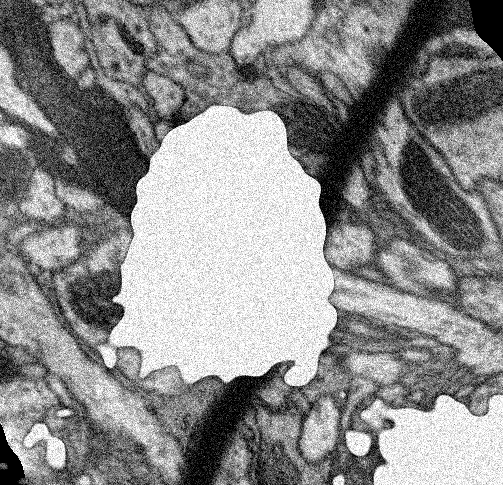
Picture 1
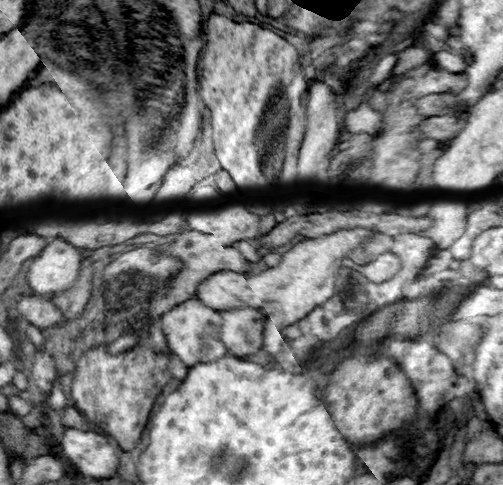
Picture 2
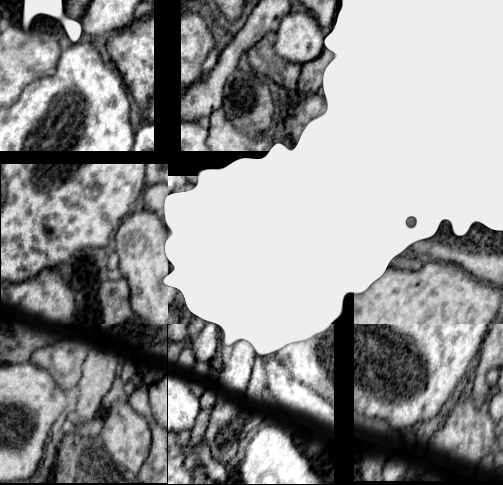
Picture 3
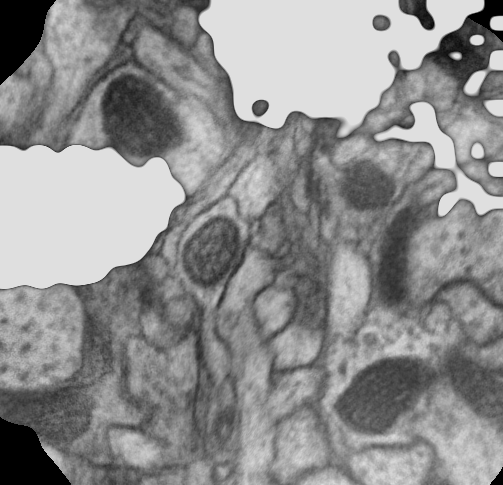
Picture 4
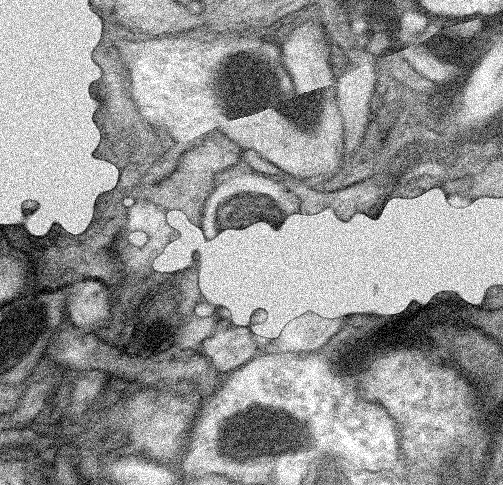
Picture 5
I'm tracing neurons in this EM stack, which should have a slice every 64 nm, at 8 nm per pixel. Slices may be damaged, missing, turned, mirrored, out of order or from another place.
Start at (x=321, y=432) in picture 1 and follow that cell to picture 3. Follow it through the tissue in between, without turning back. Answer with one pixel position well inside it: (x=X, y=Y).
(x=300, y=39)

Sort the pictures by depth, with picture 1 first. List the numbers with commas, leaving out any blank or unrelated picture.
1, 4, 5, 3, 2

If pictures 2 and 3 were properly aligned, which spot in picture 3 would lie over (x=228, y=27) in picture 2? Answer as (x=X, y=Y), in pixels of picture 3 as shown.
(x=484, y=318)

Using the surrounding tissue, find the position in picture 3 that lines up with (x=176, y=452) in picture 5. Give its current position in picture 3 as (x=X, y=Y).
(x=105, y=48)

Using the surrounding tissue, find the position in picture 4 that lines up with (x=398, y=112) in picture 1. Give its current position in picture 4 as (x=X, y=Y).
(x=435, y=342)

